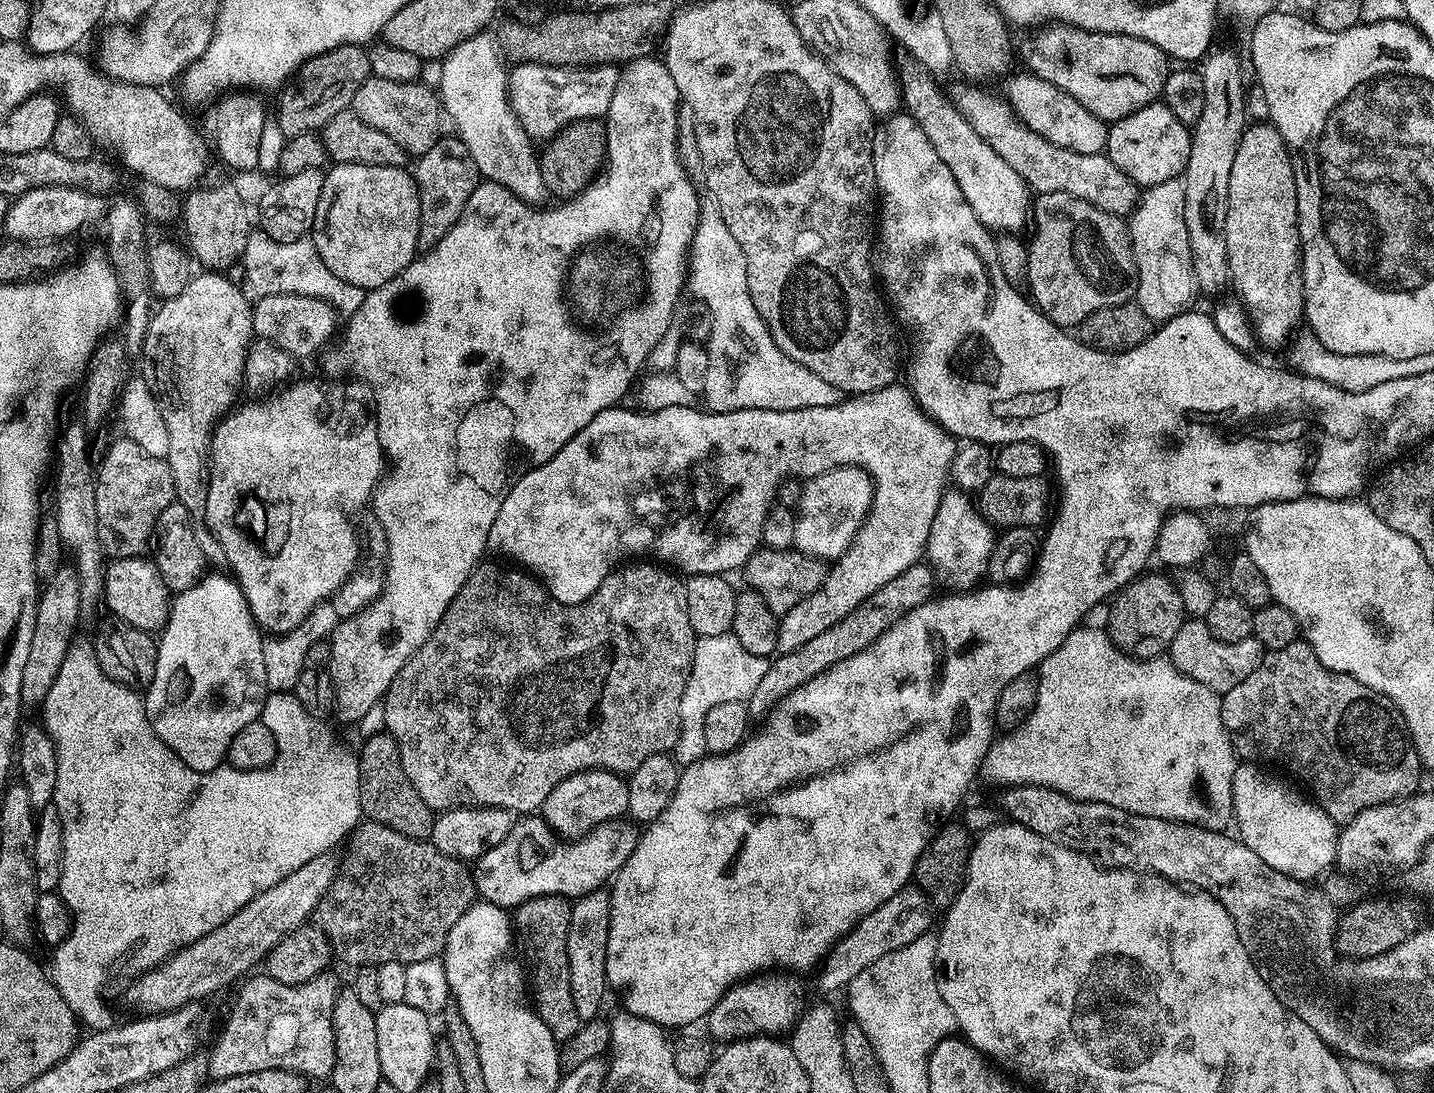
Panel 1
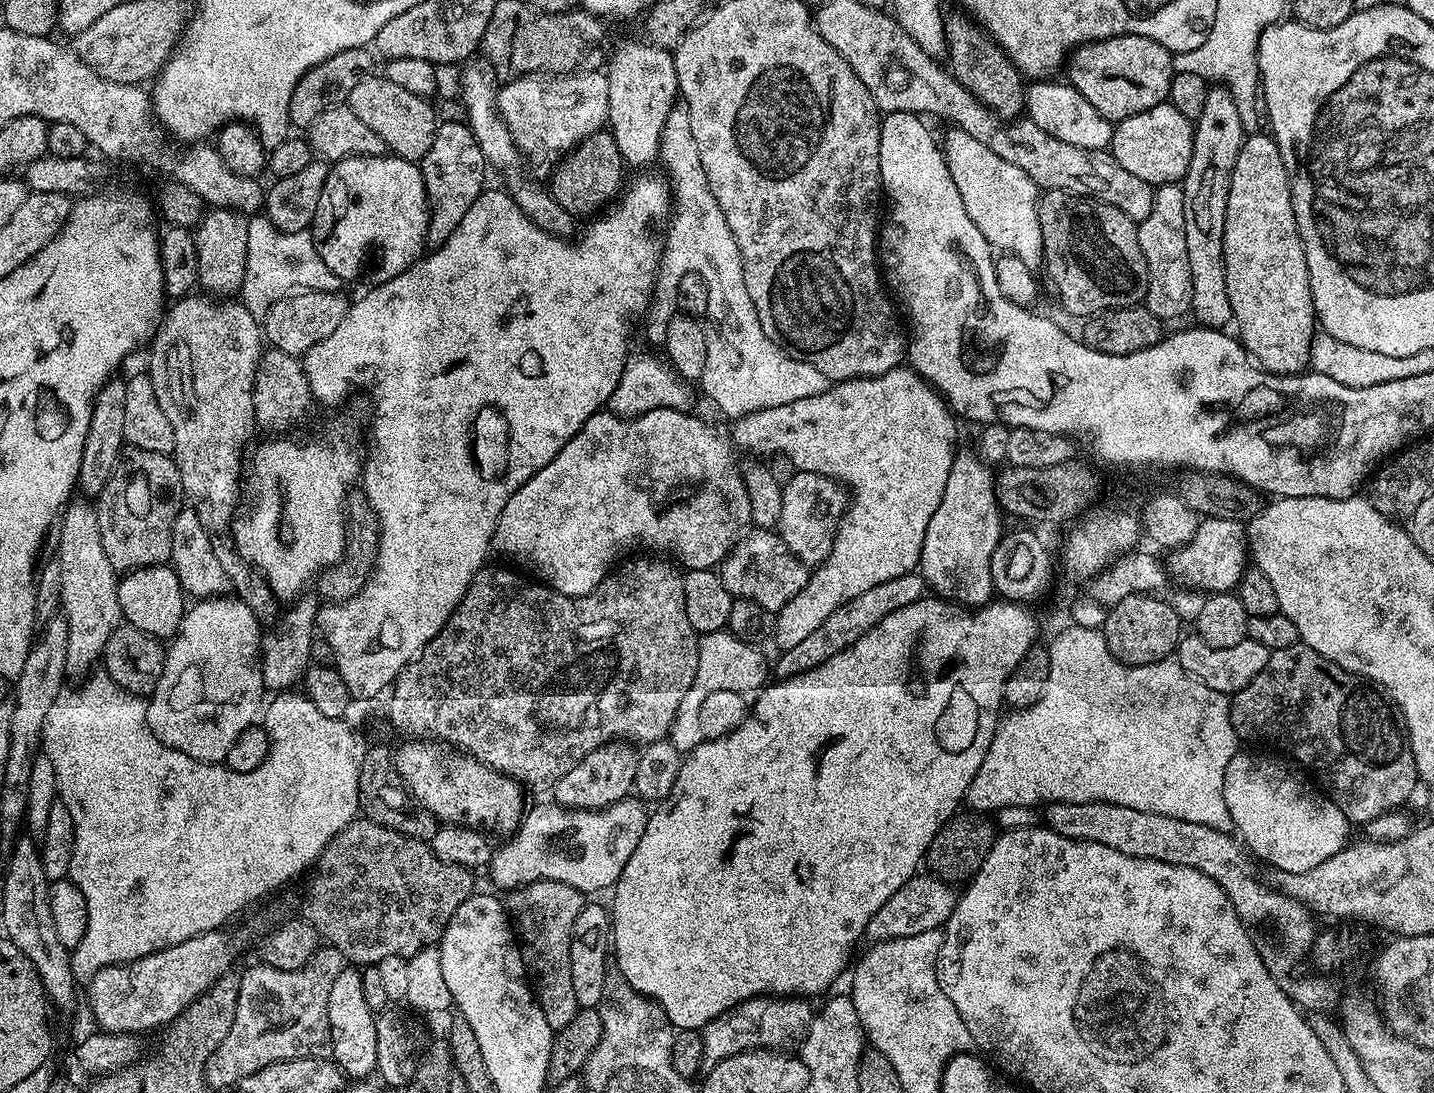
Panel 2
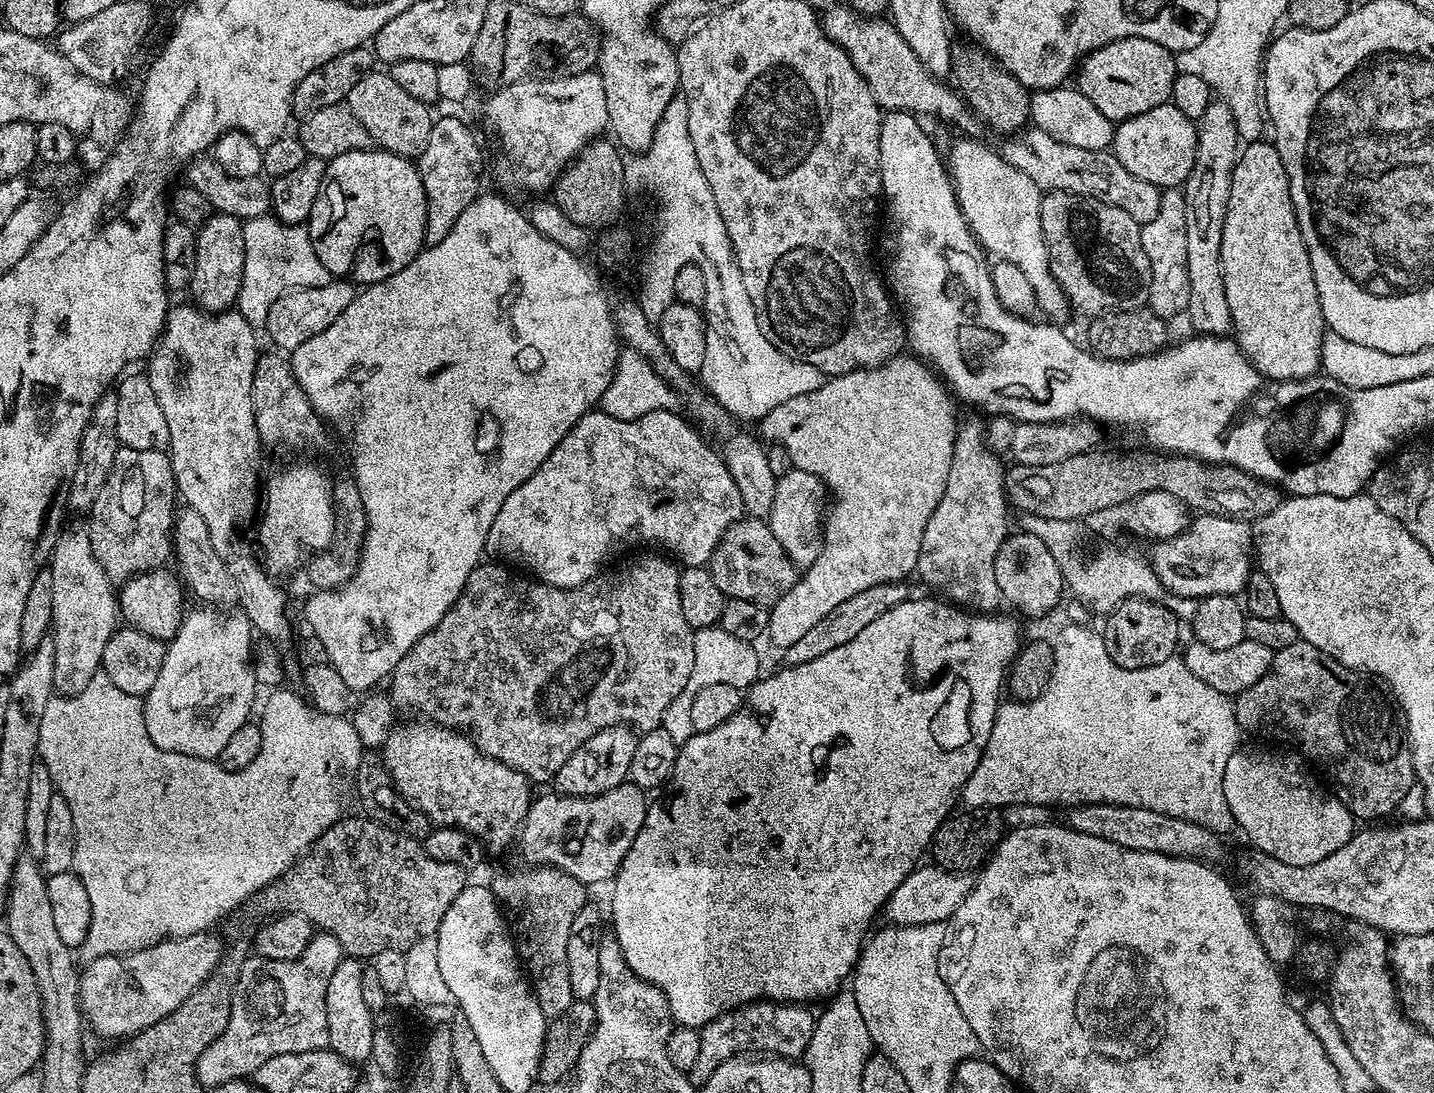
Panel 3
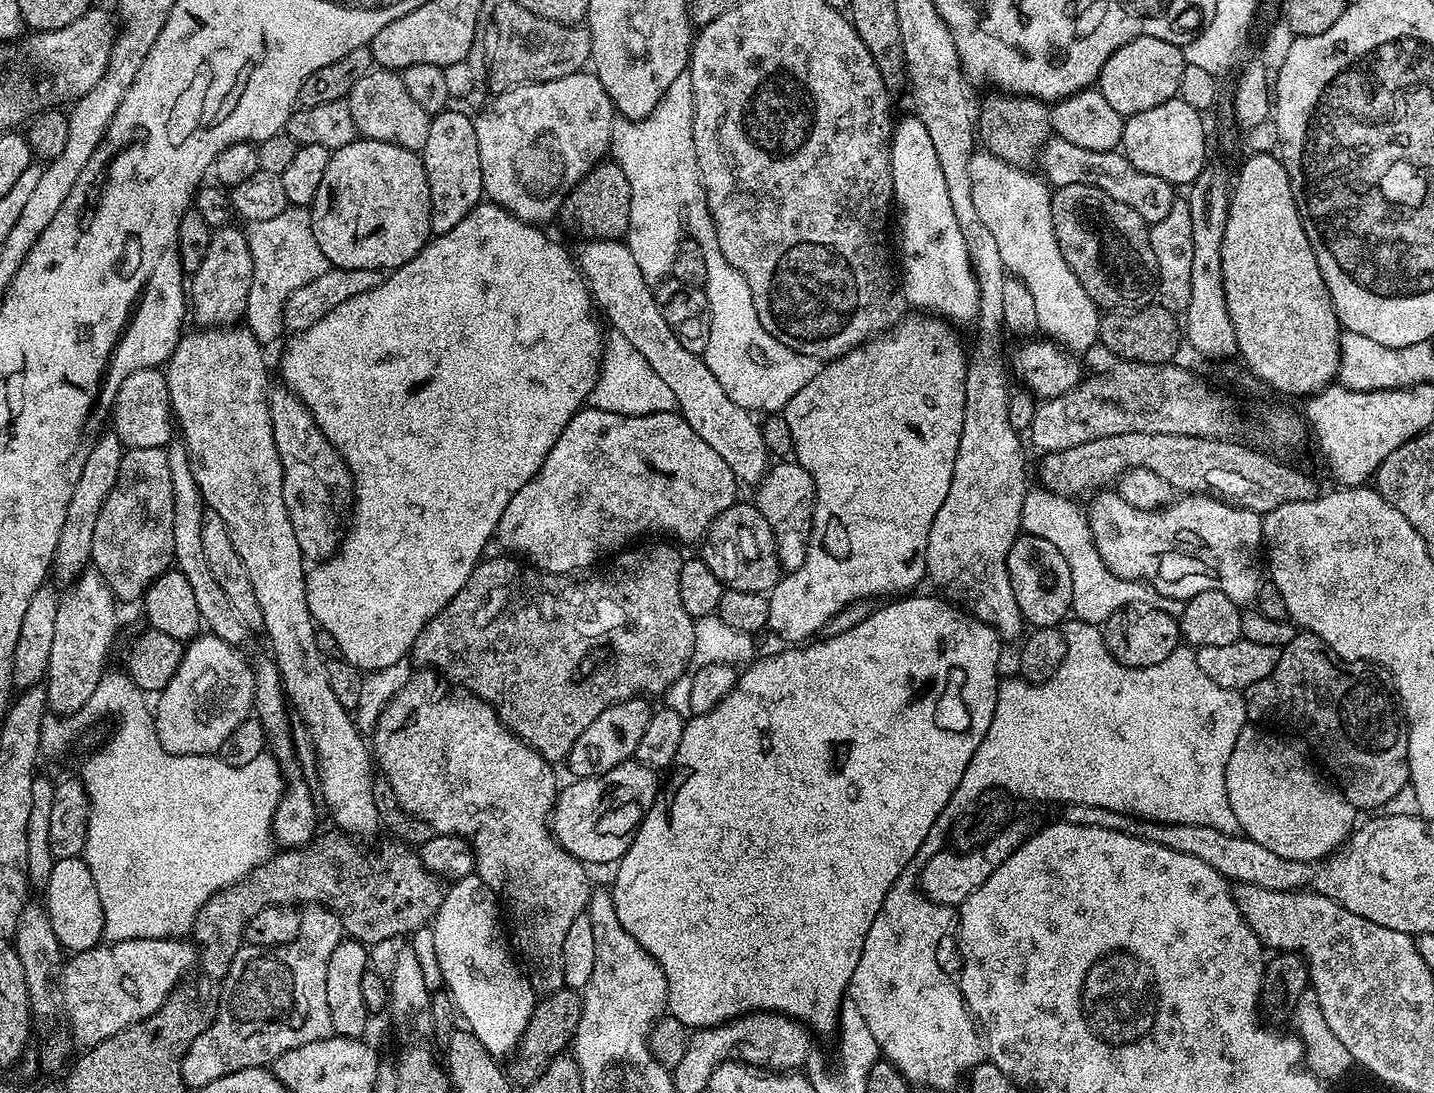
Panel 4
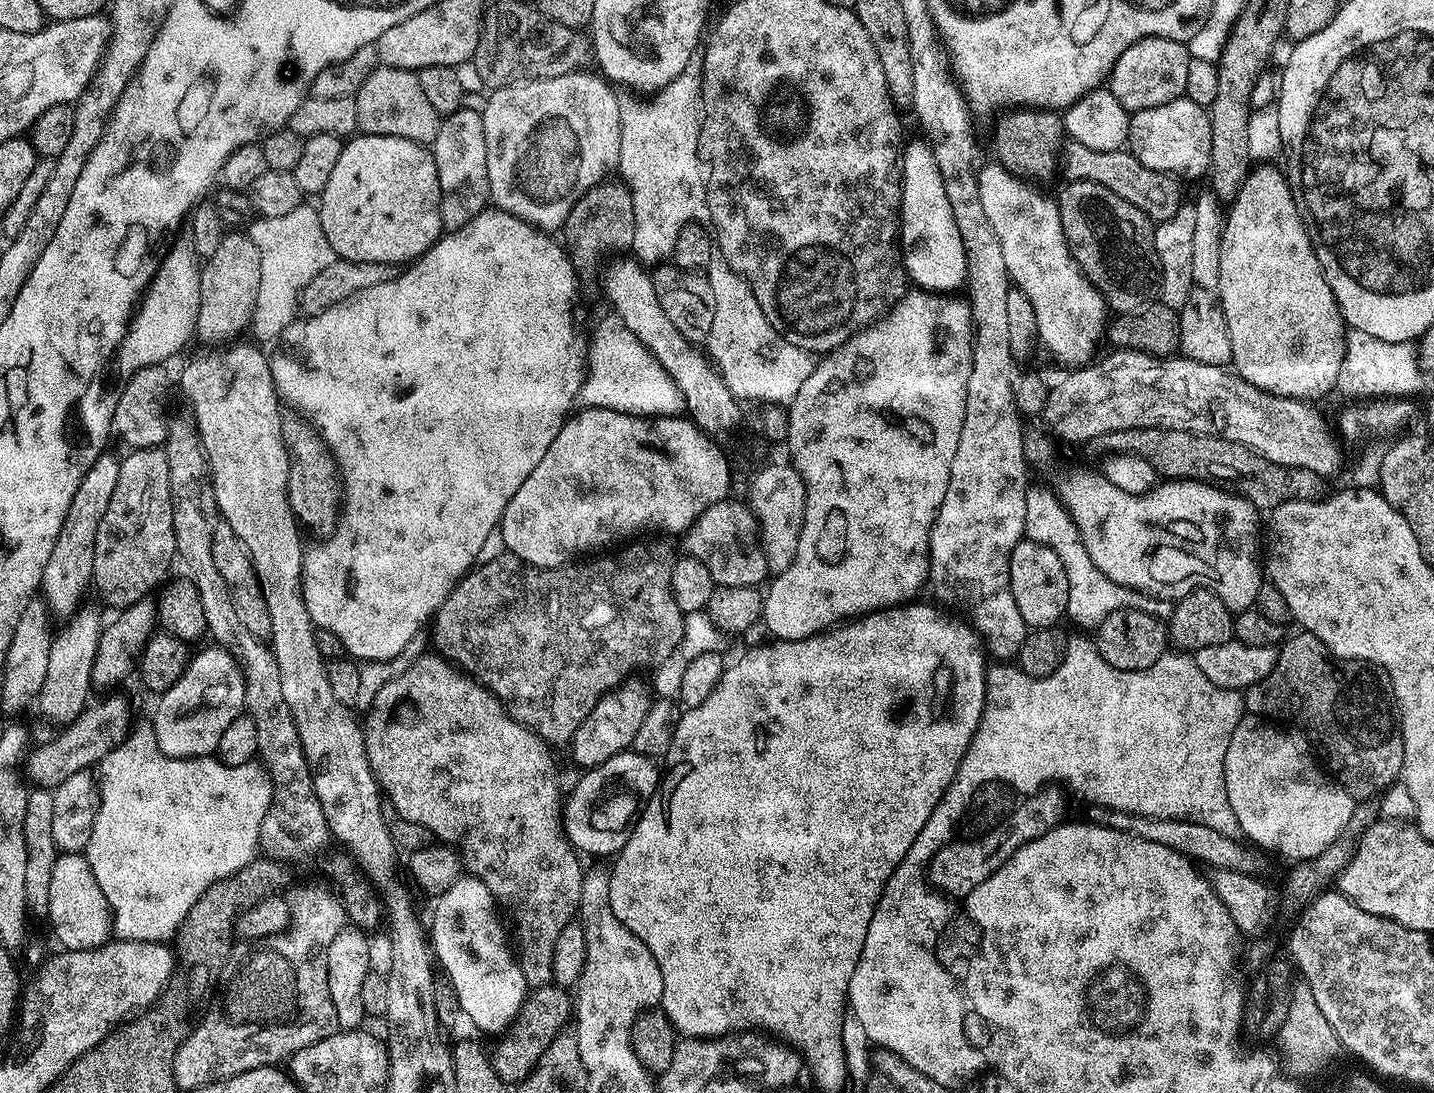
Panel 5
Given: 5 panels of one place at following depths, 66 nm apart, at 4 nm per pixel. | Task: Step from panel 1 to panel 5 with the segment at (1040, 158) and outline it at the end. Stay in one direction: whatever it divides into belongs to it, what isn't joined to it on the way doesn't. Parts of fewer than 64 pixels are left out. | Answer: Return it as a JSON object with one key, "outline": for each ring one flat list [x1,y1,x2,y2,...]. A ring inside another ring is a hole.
{"outline":[[1069,143,1066,148,1066,168,1068,164,1069,181,1093,180,1118,194,1118,198,1126,198,1138,210,1142,210,1149,220,1159,222,1170,218,1180,209,1182,197,1180,197,1181,181,1177,177,1169,176,1166,172,1150,170,1138,162,1138,158,1128,150,1106,150,1096,152,1082,144]]}

